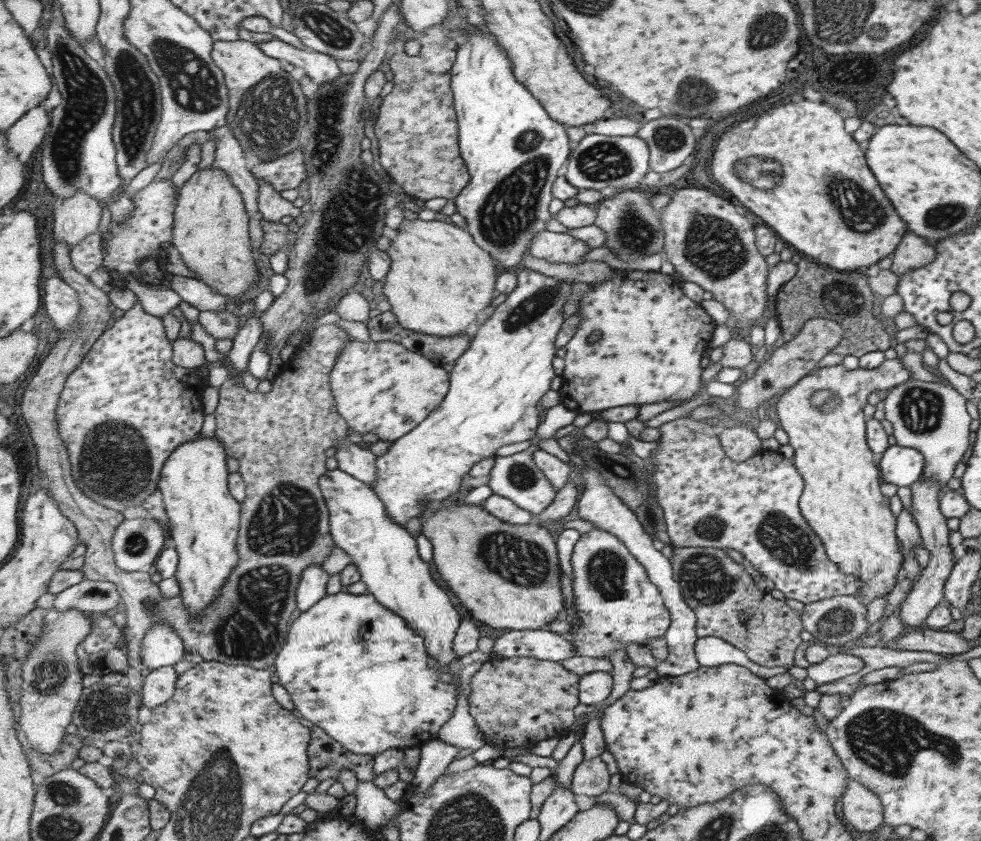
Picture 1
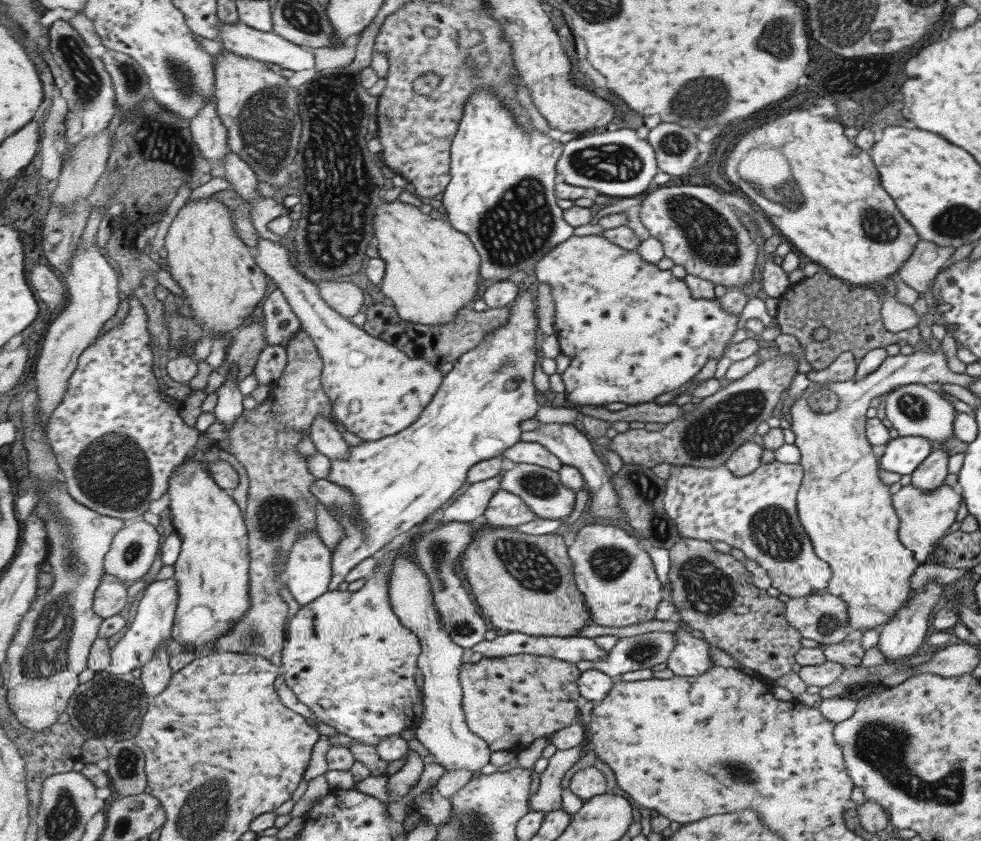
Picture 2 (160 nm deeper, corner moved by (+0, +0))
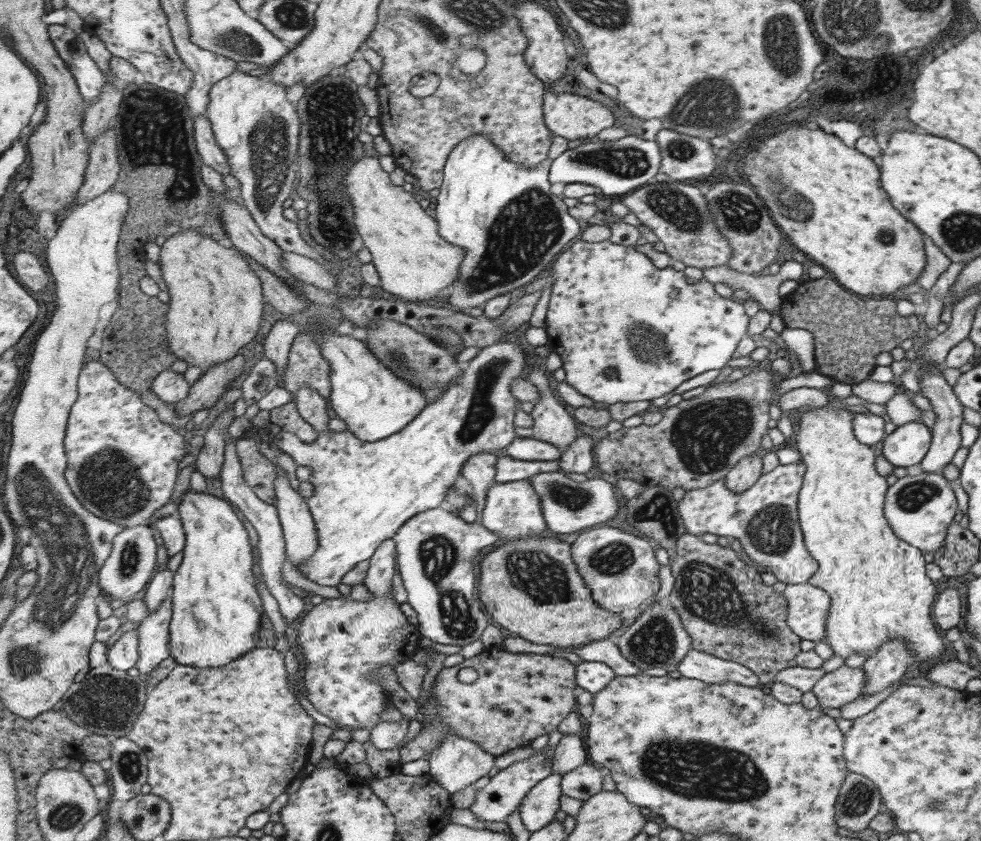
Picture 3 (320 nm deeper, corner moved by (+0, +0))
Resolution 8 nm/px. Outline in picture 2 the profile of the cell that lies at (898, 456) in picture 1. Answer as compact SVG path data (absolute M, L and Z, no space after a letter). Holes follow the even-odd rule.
M898 436L889 439L879 450L879 468L895 474L911 475L931 452L929 441L922 436Z

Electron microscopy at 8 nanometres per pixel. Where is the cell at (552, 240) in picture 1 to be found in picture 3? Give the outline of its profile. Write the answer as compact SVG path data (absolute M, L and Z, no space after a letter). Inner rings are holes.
M580 239L573 243L555 260L550 275L553 284L551 284L552 291L545 319L545 327L551 340L550 347L561 355L566 382L579 393L596 402L604 402L609 405L618 402L639 402L639 400L652 401L655 398L666 396L666 394L679 388L683 382L687 382L687 380L691 380L691 378L695 378L695 376L704 372L725 366L725 362L732 358L737 343L747 332L747 320L749 318L743 312L743 305L719 295L710 280L703 278L700 281L691 281L683 271L674 270L672 267L657 268L644 252L634 247L615 244L610 240L585 242Z

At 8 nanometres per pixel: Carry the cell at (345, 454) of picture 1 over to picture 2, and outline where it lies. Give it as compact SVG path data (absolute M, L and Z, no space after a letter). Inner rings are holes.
M326 416L315 417L310 431L317 451L332 461L343 460L350 455L350 446L341 436L342 432L337 430L334 420Z

